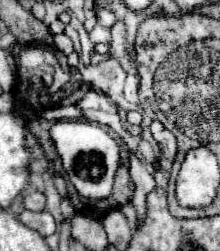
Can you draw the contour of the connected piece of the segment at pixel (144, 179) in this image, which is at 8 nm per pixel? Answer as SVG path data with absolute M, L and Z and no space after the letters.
M131 154L131 178L135 182L135 194L133 194L133 206L137 210L137 224L141 224L141 220L145 218L145 210L147 210L147 194L155 188L155 178L151 172L147 172L147 168L143 166L143 162Z

